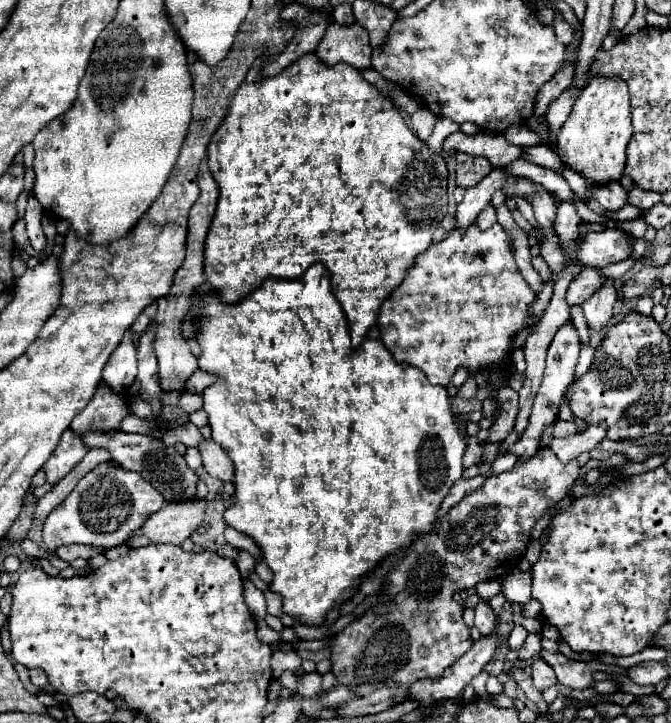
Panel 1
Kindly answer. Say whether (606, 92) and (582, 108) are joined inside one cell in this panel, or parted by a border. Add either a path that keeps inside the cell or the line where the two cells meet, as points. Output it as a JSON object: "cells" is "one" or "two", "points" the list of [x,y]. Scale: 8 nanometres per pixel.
{"cells":"one","points":[[595,101]]}

